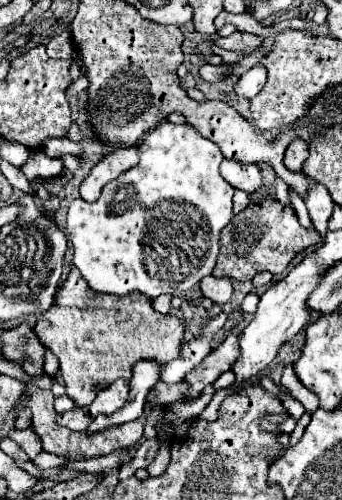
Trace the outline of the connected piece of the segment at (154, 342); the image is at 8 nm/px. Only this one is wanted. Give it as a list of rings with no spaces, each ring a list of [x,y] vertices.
[[[72,267],[68,279],[58,291],[56,303],[38,317],[34,331],[40,337],[40,343],[58,357],[66,395],[76,403],[76,407],[88,405],[100,389],[106,389],[116,379],[130,381],[134,363],[142,359],[152,359],[158,365],[166,365],[168,361],[180,357],[180,345],[184,335],[178,317],[160,315],[152,311],[152,303],[146,297],[140,297],[138,293],[130,293],[128,297],[112,297],[112,295],[92,297],[92,289],[86,287],[86,281],[80,277],[80,273],[76,273],[76,267]]]

